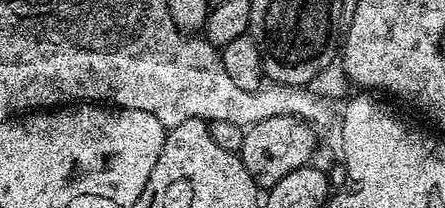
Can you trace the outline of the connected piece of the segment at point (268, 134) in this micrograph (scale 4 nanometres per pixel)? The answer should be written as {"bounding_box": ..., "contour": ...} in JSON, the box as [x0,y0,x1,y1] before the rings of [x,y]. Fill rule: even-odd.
{"bounding_box":[239,116,317,190],"contour":[[[296,116],[263,118],[263,122],[251,124],[245,128],[245,137],[243,138],[243,146],[239,155],[243,166],[247,166],[247,174],[251,174],[251,178],[257,183],[258,189],[267,190],[271,186],[275,186],[275,182],[279,182],[279,178],[291,174],[291,170],[306,167],[312,161],[309,159],[312,158],[313,151],[317,148],[317,136],[313,132],[316,132],[314,125]]]}

